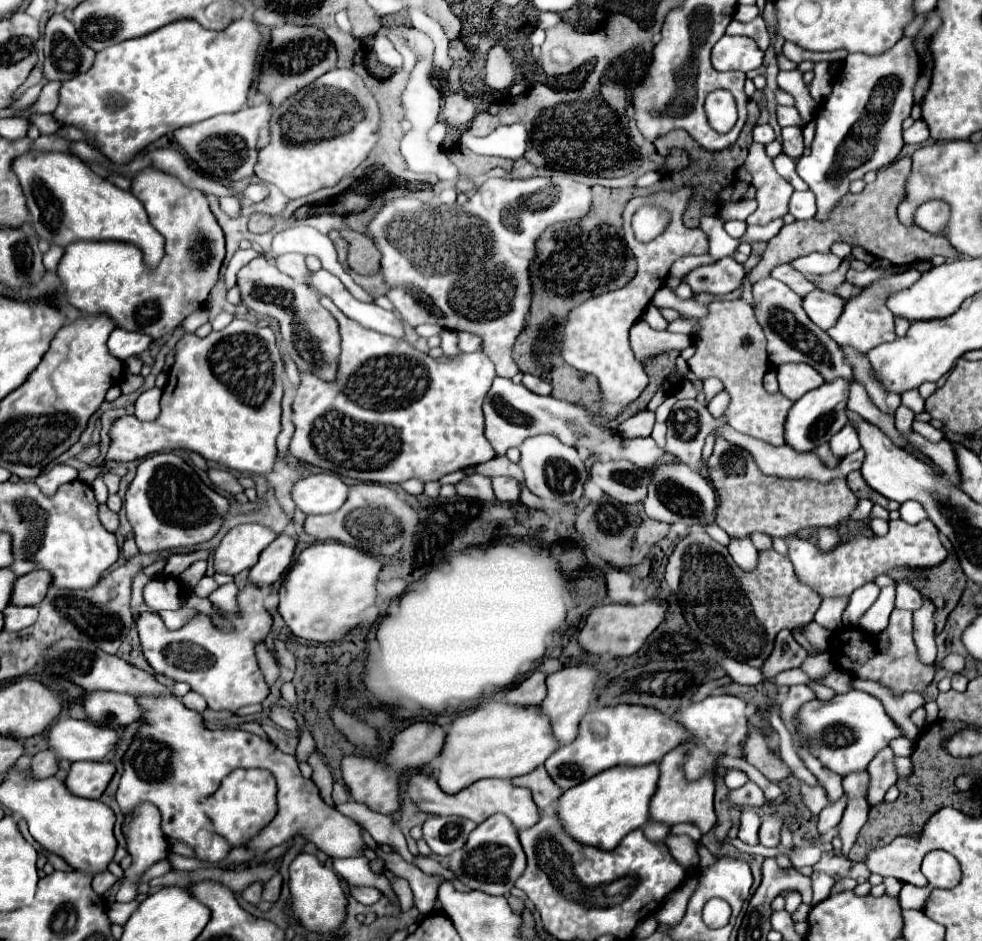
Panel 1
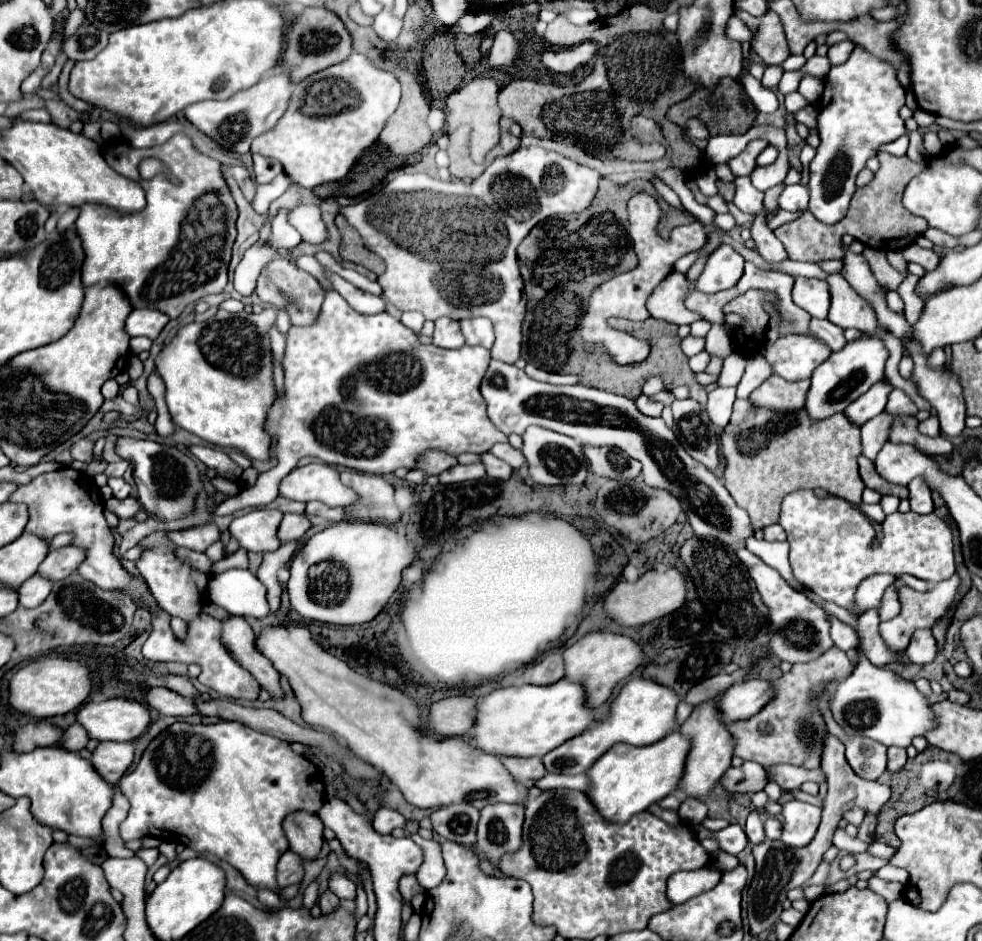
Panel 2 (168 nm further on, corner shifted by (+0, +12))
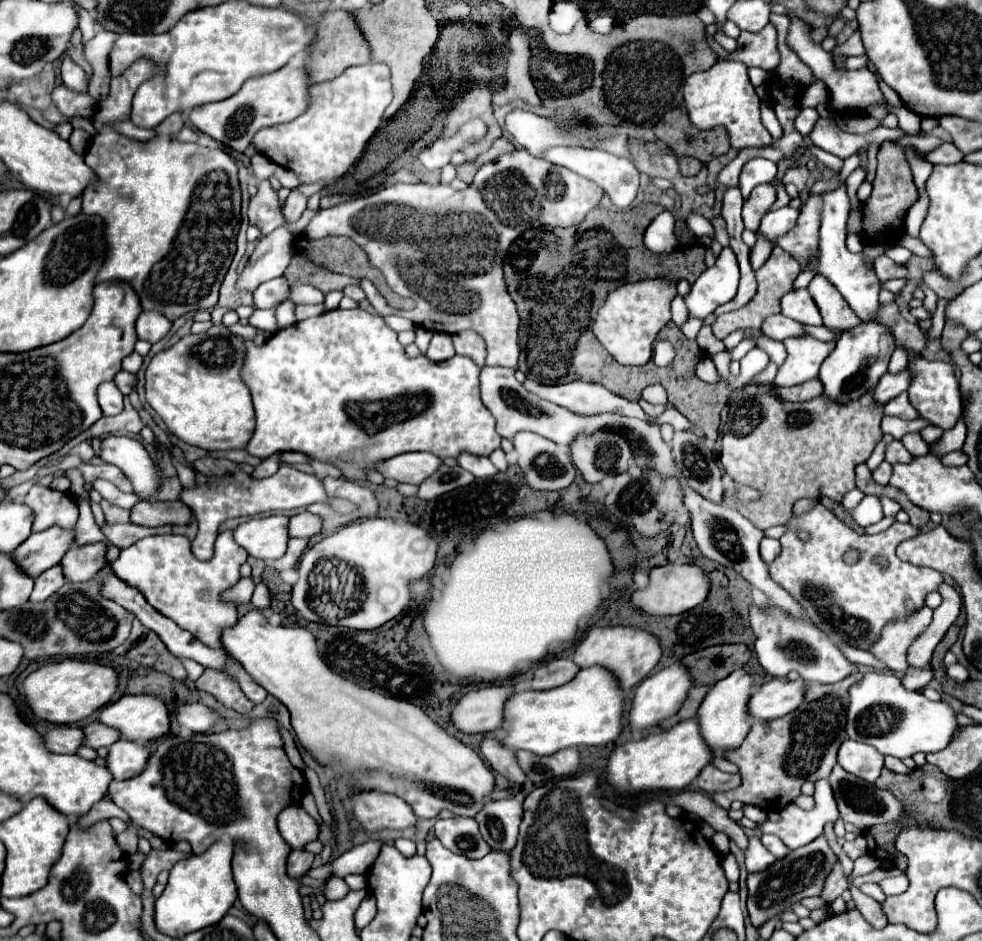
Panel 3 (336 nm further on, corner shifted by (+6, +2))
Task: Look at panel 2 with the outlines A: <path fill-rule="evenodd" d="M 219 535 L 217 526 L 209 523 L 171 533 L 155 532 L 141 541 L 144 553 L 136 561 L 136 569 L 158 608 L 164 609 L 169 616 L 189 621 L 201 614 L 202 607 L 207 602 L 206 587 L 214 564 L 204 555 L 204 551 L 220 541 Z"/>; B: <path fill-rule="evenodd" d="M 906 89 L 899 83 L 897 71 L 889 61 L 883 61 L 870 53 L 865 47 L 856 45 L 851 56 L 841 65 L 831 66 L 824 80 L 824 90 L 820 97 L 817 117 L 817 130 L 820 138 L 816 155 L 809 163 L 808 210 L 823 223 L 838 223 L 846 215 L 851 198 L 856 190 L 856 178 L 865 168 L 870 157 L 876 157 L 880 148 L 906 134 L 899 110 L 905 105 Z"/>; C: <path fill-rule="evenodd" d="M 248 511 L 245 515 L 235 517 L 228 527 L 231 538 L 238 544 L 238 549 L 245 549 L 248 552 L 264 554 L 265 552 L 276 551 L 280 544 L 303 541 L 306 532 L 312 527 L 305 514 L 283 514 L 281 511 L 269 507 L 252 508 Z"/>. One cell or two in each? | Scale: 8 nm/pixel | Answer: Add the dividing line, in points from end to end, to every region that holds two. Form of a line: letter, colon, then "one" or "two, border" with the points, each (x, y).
A: two, border (168, 533), (167, 537), (174, 544), (203, 553)
B: one
C: two, border (284, 514), (276, 528), (276, 536), (280, 543)

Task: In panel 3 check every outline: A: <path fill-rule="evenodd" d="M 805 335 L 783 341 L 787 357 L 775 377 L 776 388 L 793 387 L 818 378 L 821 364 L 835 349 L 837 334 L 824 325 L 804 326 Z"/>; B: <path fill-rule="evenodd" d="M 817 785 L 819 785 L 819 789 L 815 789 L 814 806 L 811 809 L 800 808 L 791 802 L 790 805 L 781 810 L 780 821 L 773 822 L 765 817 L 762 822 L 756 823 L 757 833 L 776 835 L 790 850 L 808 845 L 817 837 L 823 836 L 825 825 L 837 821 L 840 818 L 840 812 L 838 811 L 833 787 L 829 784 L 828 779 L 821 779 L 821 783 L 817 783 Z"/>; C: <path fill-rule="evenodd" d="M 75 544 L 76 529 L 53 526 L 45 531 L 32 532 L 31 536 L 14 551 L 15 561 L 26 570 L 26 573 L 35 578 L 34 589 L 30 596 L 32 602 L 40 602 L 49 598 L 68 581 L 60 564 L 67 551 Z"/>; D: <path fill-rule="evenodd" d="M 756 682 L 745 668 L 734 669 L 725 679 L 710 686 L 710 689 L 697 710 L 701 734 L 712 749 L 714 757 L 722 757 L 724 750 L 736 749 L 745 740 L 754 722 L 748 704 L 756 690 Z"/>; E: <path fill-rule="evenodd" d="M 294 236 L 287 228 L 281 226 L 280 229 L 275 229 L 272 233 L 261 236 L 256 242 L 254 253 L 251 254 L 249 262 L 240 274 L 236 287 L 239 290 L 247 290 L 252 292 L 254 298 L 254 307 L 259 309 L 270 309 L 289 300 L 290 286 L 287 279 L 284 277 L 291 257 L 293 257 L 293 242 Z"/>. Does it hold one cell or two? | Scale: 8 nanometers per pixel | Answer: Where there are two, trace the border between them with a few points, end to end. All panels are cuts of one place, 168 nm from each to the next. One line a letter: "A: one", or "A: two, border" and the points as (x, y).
A: two, border (805, 334), (826, 341), (835, 341)
B: one
C: two, border (59, 564), (43, 570), (35, 578)
D: one
E: two, border (283, 276), (274, 276), (265, 280), (251, 291)

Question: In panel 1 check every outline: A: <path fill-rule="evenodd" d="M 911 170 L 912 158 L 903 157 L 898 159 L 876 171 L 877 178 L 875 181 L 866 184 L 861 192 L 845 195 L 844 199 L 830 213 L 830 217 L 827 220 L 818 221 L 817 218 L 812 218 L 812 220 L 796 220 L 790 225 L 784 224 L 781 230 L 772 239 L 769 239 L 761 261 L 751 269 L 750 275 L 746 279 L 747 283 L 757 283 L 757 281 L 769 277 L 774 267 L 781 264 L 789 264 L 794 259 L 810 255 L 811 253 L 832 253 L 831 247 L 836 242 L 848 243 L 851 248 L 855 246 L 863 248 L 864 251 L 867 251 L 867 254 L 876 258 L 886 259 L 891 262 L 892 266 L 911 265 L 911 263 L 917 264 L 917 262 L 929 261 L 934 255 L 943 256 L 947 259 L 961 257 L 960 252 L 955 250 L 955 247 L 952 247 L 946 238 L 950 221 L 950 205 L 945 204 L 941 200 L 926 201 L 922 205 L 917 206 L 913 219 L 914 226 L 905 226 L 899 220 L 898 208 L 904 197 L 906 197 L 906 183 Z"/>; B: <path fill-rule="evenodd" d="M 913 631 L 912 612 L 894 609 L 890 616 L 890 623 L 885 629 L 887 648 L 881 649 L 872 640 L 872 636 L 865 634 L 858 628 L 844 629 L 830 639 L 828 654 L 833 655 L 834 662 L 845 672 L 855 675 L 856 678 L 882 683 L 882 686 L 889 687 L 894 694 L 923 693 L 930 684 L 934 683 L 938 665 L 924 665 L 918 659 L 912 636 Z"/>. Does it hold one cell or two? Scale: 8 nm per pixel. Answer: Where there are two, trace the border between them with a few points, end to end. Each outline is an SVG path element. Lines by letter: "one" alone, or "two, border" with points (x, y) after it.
A: two, border (914, 226), (919, 226), (924, 230), (945, 237)
B: one

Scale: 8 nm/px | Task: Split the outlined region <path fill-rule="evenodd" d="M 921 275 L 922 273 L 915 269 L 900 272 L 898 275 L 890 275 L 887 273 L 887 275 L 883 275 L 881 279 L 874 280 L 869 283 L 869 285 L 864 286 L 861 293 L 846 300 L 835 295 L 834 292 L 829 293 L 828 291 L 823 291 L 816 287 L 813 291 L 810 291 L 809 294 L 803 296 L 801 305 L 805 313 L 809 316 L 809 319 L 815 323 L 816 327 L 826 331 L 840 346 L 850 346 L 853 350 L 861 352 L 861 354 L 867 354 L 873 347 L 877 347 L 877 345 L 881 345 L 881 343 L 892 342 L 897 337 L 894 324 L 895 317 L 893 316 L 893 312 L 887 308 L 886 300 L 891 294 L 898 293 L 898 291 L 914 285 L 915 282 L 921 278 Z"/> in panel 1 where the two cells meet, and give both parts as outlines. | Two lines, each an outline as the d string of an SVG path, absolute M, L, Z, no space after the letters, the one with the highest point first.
M909 269L900 274L883 275L862 288L861 293L846 299L841 315L837 323L830 327L826 333L840 346L850 346L853 350L867 354L868 351L881 345L881 343L892 342L896 337L893 312L886 306L886 300L891 294L909 288L921 278L919 270Z
M816 287L809 294L803 296L801 305L816 327L827 332L837 323L844 303L845 300L835 295L834 292L829 293Z

